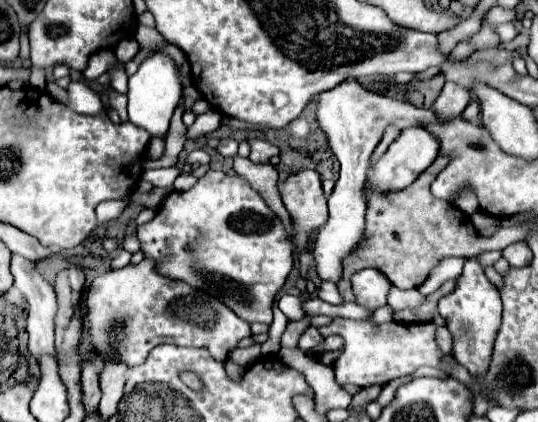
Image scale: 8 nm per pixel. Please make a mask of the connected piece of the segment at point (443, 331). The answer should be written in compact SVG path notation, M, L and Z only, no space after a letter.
M437 326L436 342L443 353L451 353L452 337L446 326Z

